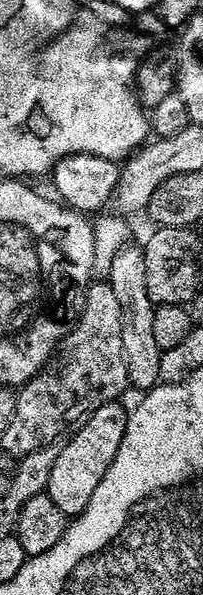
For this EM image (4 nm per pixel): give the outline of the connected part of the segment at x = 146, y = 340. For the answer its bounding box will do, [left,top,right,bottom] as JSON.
[106,245,161,393]

